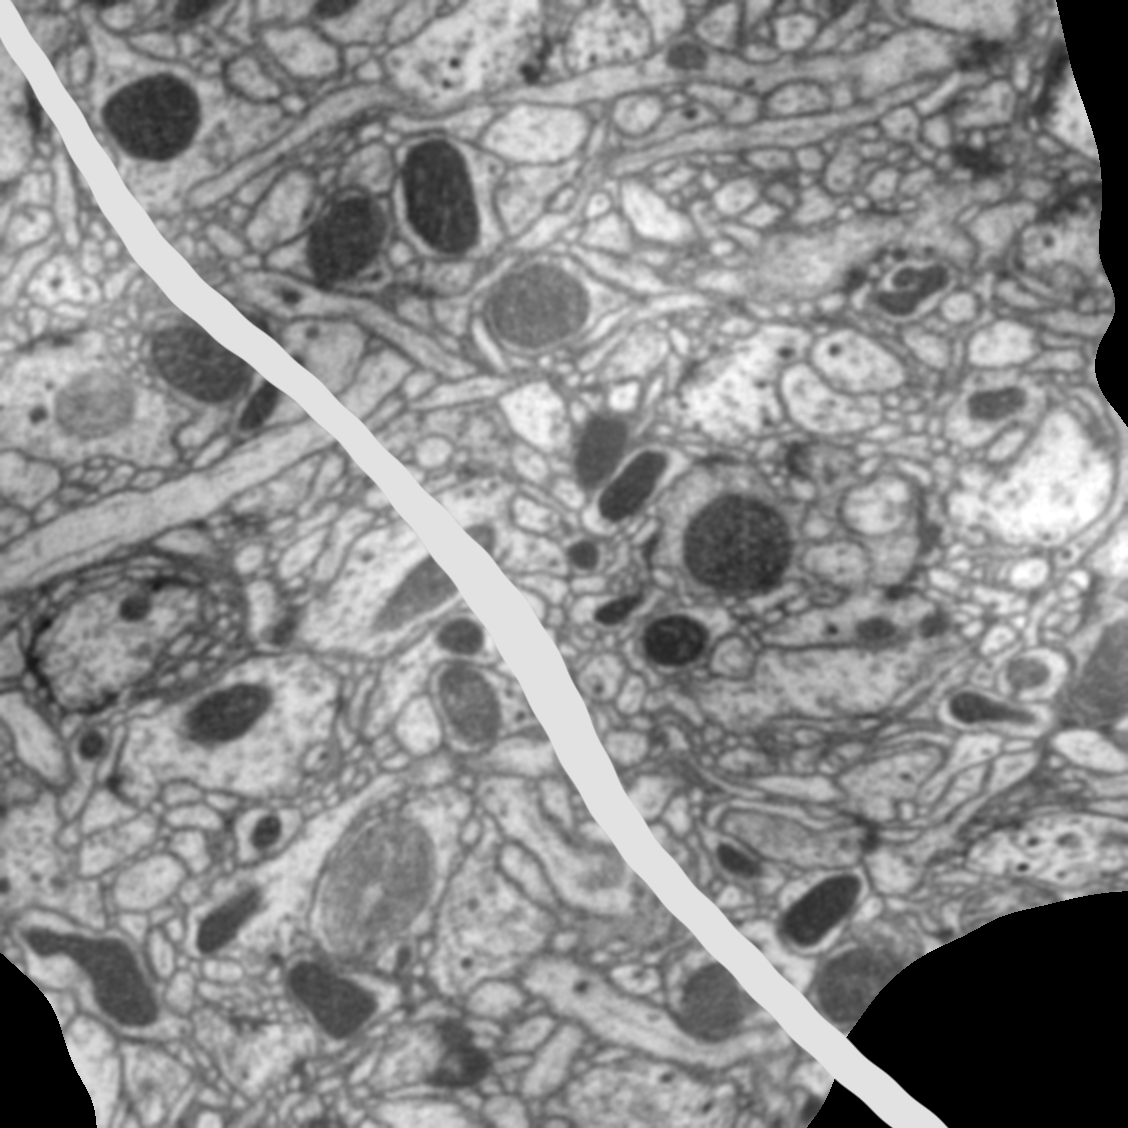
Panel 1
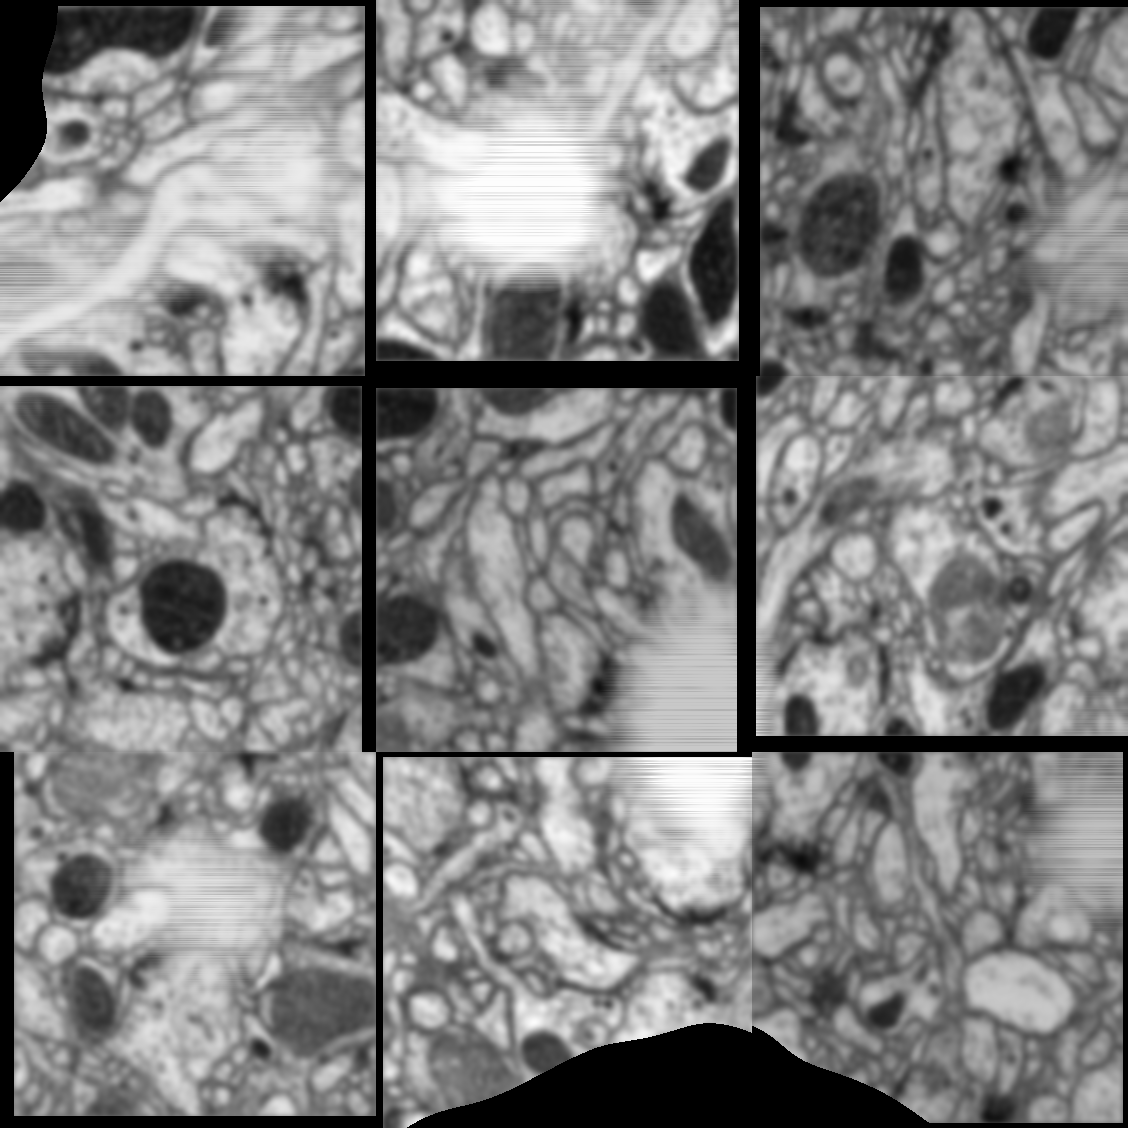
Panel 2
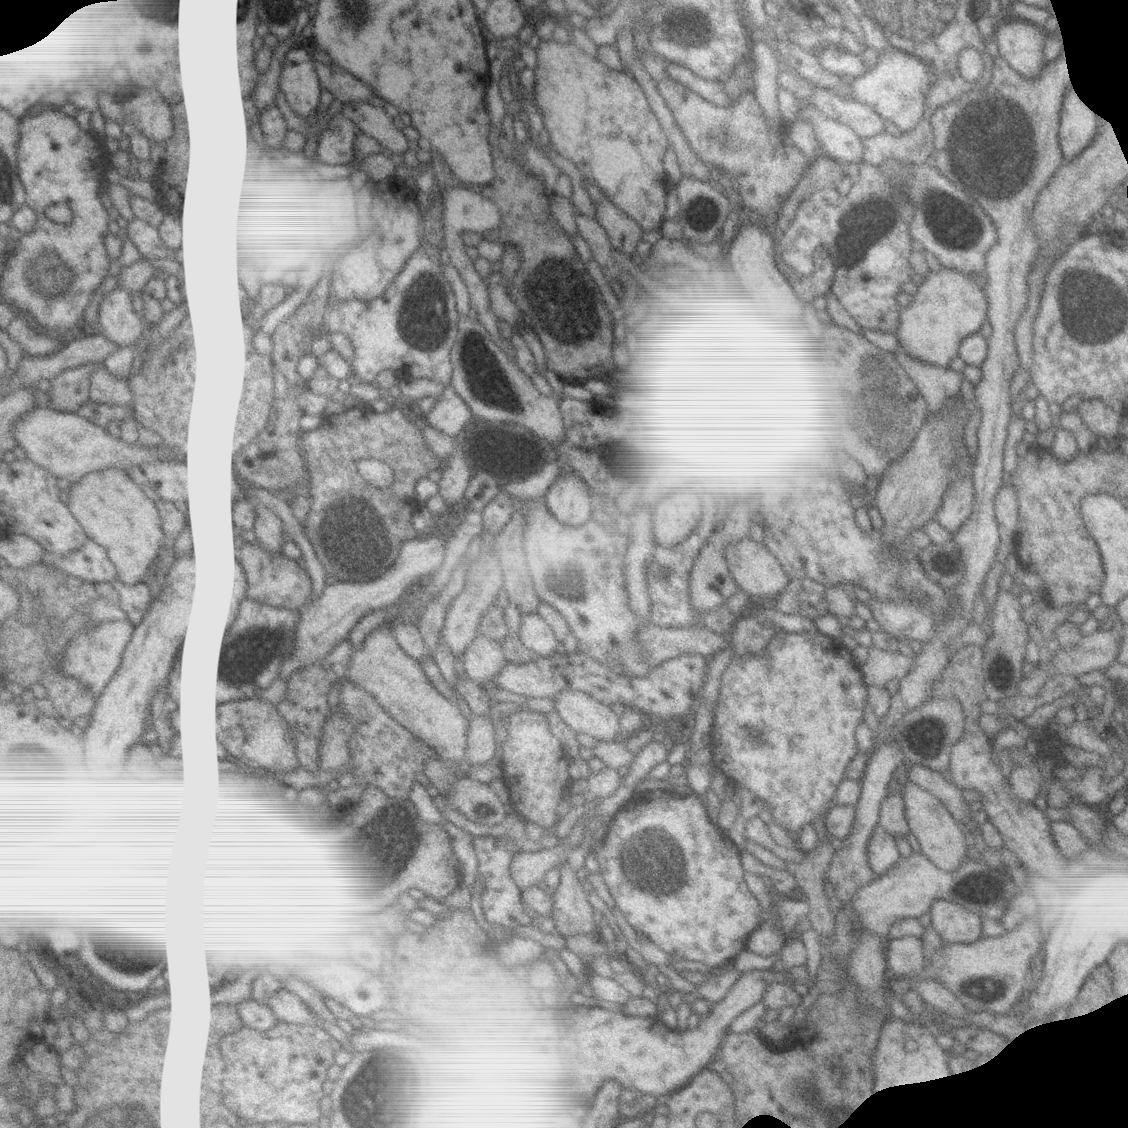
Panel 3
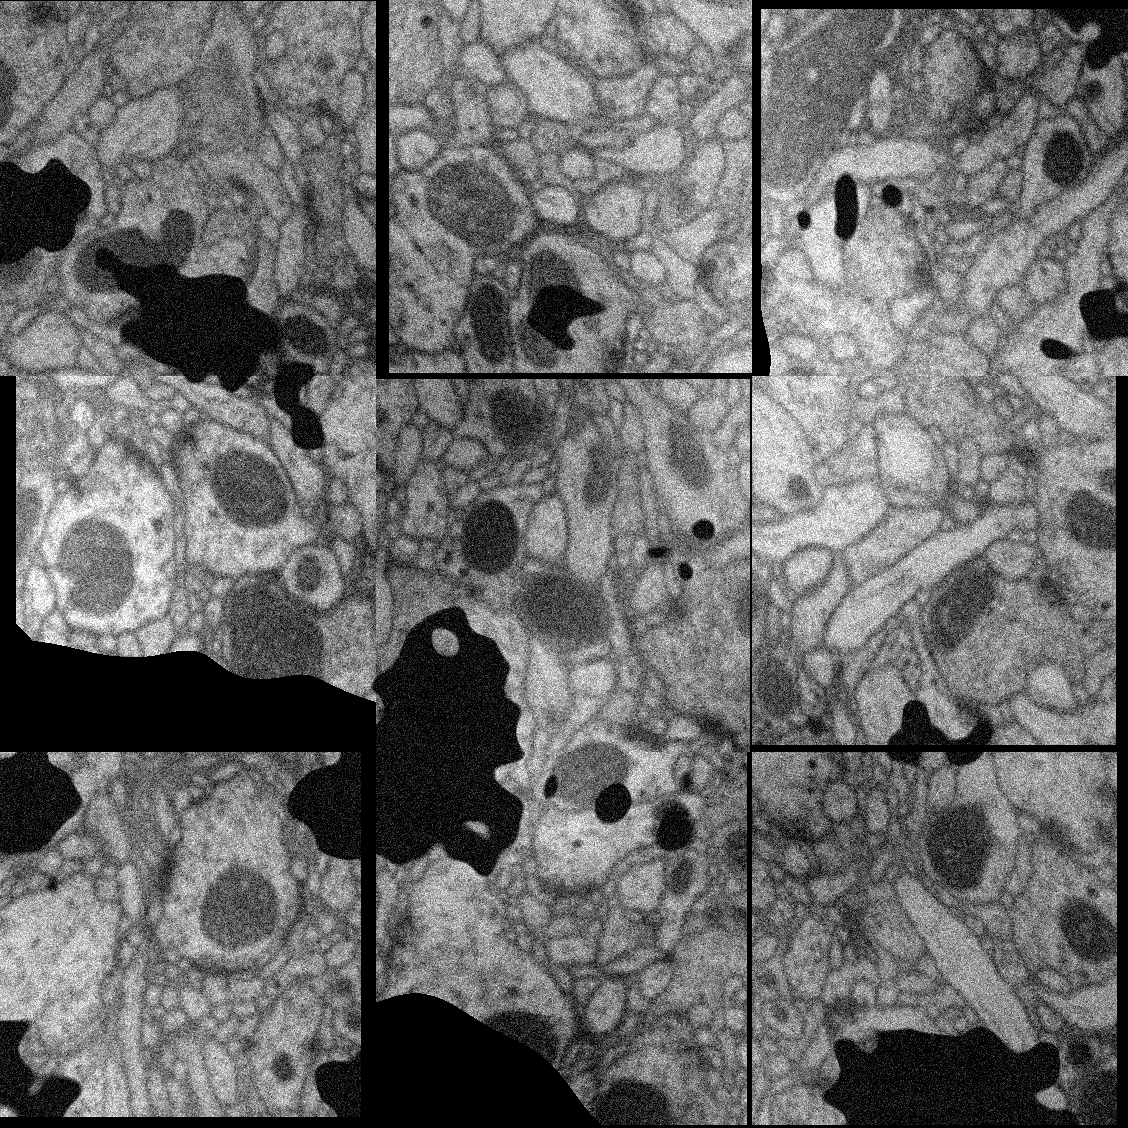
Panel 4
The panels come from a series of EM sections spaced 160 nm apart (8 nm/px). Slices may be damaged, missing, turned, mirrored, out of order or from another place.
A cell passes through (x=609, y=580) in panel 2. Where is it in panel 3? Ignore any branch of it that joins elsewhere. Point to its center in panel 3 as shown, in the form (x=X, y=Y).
(x=536, y=634)

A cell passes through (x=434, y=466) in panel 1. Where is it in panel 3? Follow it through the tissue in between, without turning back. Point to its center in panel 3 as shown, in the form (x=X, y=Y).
(x=484, y=660)

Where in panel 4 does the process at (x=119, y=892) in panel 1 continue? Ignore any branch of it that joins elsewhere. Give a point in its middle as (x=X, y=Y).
(x=1102, y=87)

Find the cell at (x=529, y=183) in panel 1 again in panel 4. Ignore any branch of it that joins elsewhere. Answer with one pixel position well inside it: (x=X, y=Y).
(x=804, y=570)

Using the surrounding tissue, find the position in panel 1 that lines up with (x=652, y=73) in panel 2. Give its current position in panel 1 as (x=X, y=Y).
(x=794, y=332)

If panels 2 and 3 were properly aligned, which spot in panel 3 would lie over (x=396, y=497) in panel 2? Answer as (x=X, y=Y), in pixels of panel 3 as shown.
(x=312, y=722)

